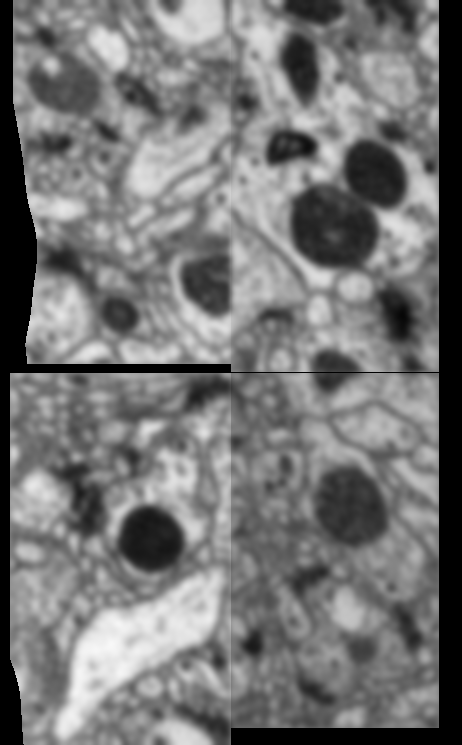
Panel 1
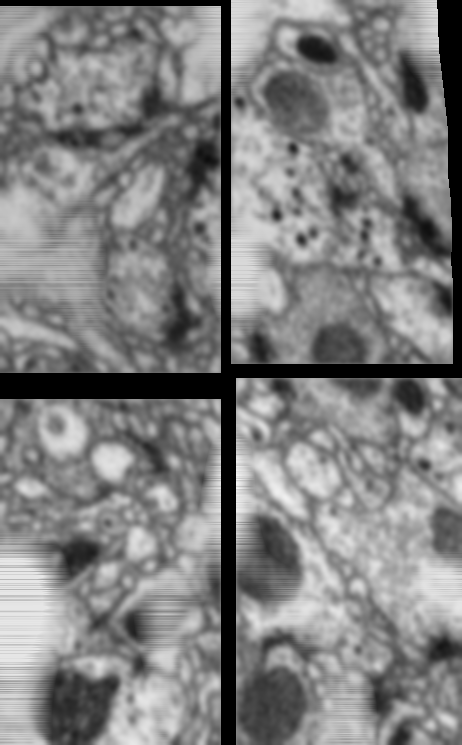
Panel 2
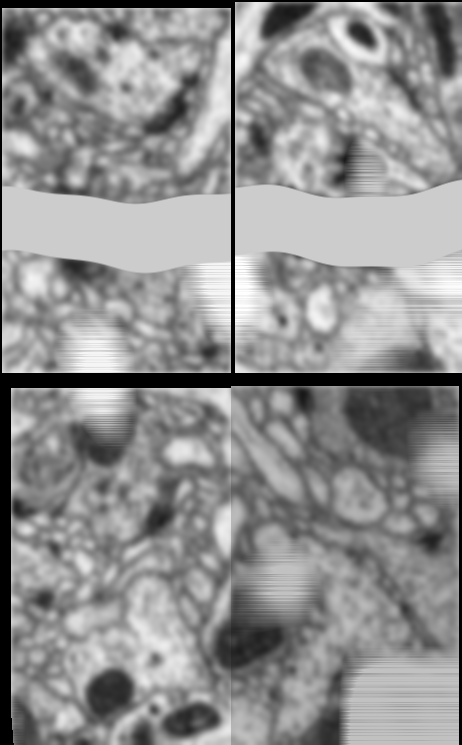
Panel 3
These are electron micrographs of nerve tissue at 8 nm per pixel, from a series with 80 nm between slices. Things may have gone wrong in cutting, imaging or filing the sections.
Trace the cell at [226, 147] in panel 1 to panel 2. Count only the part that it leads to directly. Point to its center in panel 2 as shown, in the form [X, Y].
[141, 543]

